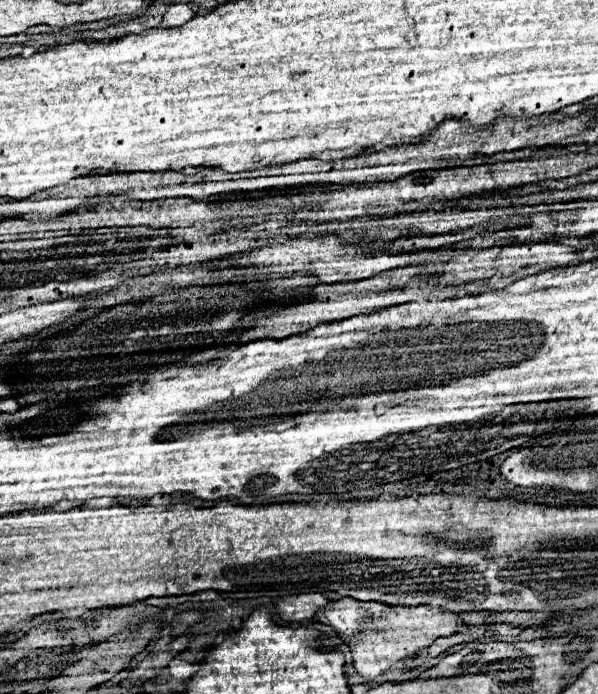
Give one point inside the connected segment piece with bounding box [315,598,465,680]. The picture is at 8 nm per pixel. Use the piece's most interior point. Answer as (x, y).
(379, 636)

